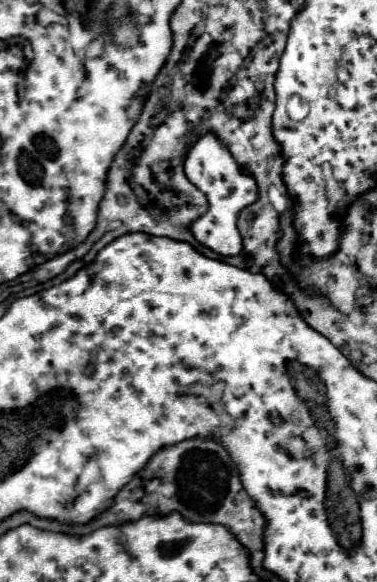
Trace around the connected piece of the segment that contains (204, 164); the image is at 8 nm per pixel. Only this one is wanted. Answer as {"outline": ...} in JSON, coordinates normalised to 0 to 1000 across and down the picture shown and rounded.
{"outline":[[[573,229],[536,232],[499,259],[488,277],[488,297],[504,314],[515,314],[531,328],[546,332],[557,359],[504,383],[504,400],[515,411],[562,428],[578,438],[626,440],[642,431],[642,407],[629,392],[631,363],[684,342],[684,318],[674,308],[658,308],[631,280],[621,277],[605,253],[578,239]]]}

